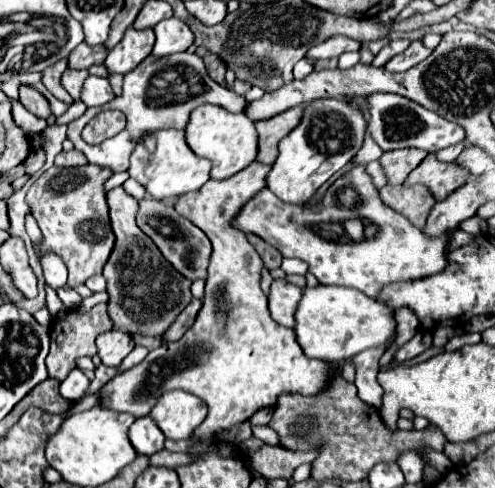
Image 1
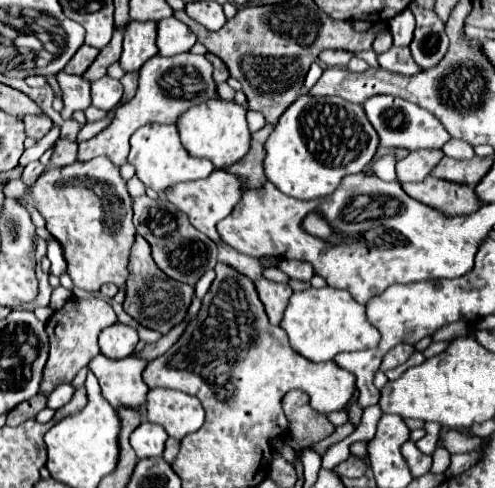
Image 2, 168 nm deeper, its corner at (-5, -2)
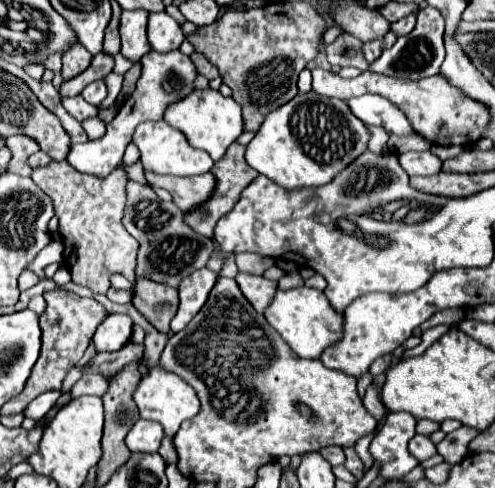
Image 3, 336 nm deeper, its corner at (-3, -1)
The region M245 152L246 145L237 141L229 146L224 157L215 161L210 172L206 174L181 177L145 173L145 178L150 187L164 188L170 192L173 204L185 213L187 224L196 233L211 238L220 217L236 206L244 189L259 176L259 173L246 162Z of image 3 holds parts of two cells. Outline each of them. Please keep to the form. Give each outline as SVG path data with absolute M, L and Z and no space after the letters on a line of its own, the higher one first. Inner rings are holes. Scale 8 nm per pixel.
M238 141L234 142L229 146L224 157L222 157L221 160L215 161L212 165L210 172L214 173L216 178L216 189L214 190L212 198L209 198L208 202L204 202L204 205L185 213L185 221L196 233L203 234L207 236L207 238L213 237L214 227L220 217L230 212L230 210L236 206L244 189L259 176L259 173L253 170L251 166L248 165L248 162L246 162L245 152L245 144L241 144Z
M212 172L185 177L145 173L145 178L150 187L164 188L170 192L173 204L184 213L204 205L216 189L216 178Z

